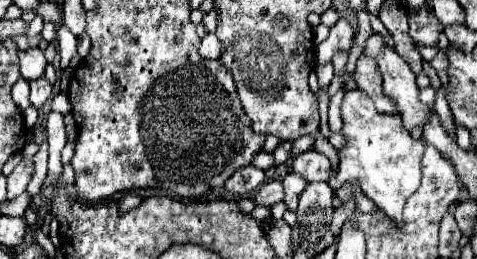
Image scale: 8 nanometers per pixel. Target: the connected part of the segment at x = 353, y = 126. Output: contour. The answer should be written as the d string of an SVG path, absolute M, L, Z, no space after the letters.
M362 90L346 92L342 100L342 120L346 146L340 154L338 172L330 178L330 188L338 190L344 180L358 180L364 194L386 212L398 226L404 226L402 208L408 196L420 186L422 180L422 156L426 150L426 140L414 140L402 124L400 114L380 114L372 100Z

